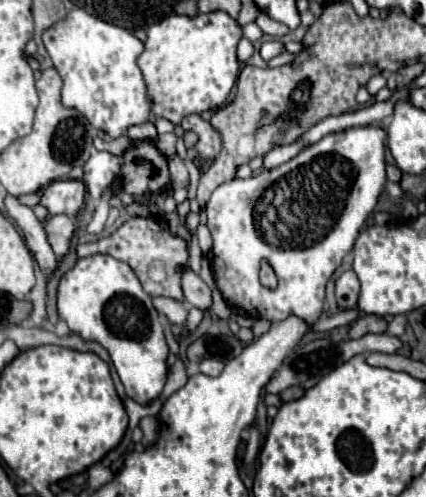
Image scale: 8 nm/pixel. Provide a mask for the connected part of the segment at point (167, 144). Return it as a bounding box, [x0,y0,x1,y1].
[155,133,177,157]

